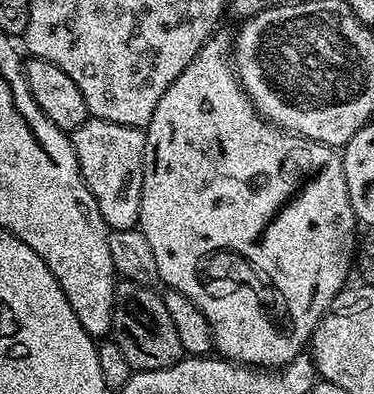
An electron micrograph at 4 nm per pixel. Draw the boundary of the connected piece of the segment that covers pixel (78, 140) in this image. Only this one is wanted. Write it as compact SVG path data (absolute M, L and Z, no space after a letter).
M88 118L70 133L79 169L105 218L108 229L134 229L139 223L143 189L143 155L147 138L142 128L130 128L108 120Z

